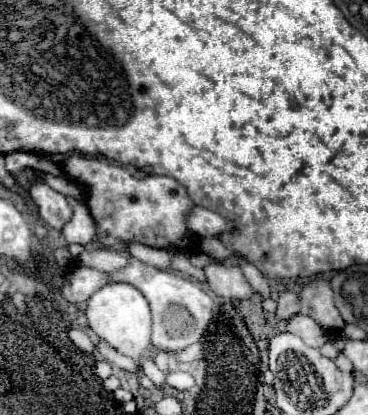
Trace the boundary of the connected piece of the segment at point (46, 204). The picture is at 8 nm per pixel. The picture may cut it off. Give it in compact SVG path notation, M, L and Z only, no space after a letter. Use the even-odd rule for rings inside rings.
M35 183L29 187L29 195L33 197L33 201L39 207L39 215L41 219L53 227L53 229L61 229L73 215L73 207L69 205L67 197L53 191L49 185L45 183Z

